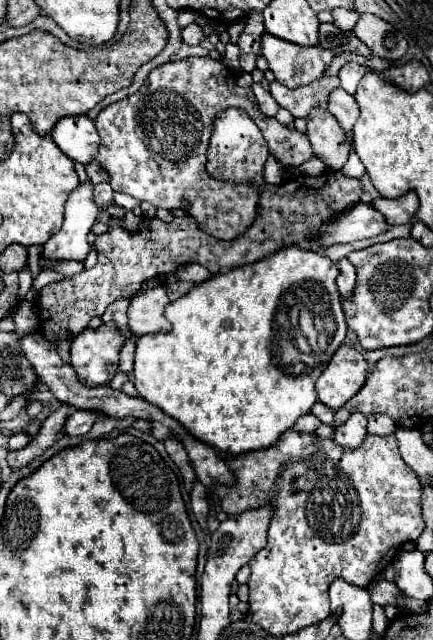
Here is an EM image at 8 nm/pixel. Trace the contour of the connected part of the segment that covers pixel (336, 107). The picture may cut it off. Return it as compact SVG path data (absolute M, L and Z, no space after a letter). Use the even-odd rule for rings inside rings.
M335 89L331 95L329 95L329 107L327 111L339 121L339 125L343 127L349 143L353 145L353 125L359 117L359 107L355 103L355 97L345 93L345 89Z

